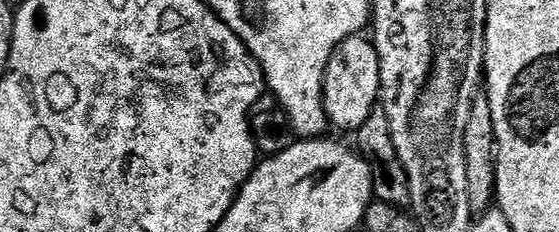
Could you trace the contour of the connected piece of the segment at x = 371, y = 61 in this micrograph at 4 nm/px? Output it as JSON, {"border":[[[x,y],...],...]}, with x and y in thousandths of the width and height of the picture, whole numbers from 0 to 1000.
{"border":[[[655,151],[626,155],[589,250],[589,284],[581,302],[578,341],[578,453],[585,478],[585,509],[594,556],[608,552],[614,569],[633,578],[680,444],[682,284],[678,237],[669,185],[655,172]]]}

